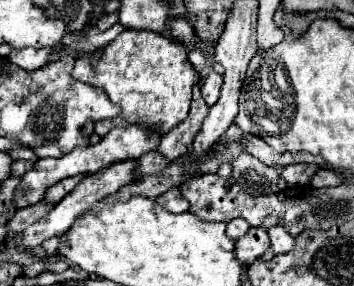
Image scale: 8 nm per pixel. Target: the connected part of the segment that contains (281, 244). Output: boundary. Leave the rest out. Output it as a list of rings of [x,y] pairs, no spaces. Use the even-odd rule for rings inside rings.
[[[282,226],[268,228],[268,236],[270,236],[270,250],[274,254],[284,254],[294,248],[294,236],[290,236]]]

